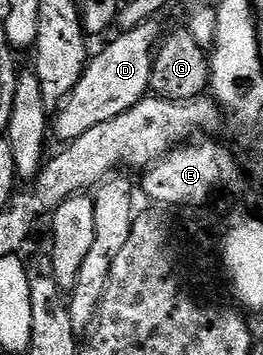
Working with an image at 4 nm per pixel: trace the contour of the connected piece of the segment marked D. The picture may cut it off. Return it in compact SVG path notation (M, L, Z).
M151 20L149 22L145 22L144 24L140 24L136 28L132 28L131 30L124 30L121 31L117 36L119 38L114 38L111 40L110 43L107 44L106 47L103 48L102 51L99 52L98 55L91 57L89 61L86 63L86 70L80 76L80 80L76 84L76 88L72 88L72 92L66 95L64 101L61 103L62 106L56 113L53 115L52 118L52 134L53 137L56 139L59 138L59 143L62 144L69 144L72 140L76 140L80 136L84 136L84 132L88 132L88 128L96 128L96 124L104 124L108 120L116 120L116 116L120 116L124 112L128 112L128 108L132 108L133 106L138 103L141 98L147 97L148 91L150 90L150 81L152 80L152 68L154 67L154 55L160 45L160 33L158 34L158 25L157 21Z

